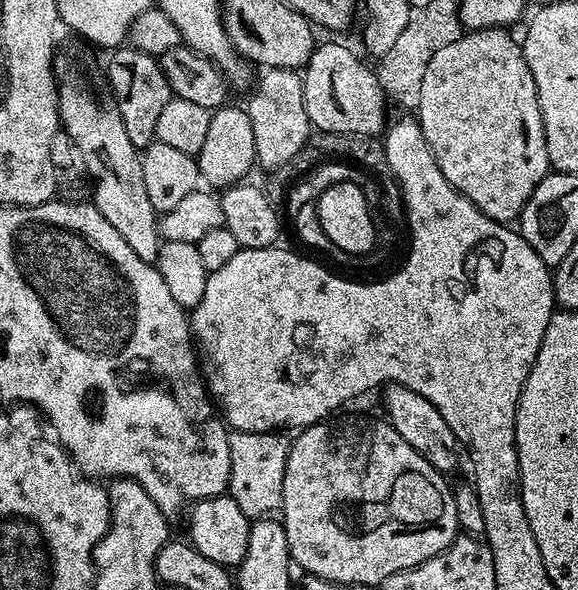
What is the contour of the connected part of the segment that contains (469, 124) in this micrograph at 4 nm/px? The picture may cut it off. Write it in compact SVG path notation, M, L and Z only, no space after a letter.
M505 29L465 31L451 43L447 43L447 47L435 51L431 63L427 63L427 71L423 75L423 87L421 87L419 94L419 103L415 110L416 119L421 124L427 143L435 155L435 163L439 163L439 171L443 171L443 175L447 175L447 183L451 183L451 187L455 187L467 199L471 199L471 203L475 203L475 207L479 207L479 211L483 211L483 215L502 223L513 223L520 218L527 199L531 199L531 191L535 191L535 187L539 187L541 180L551 171L535 79L525 62L524 48L519 44L518 38L516 41L509 33L512 32Z

